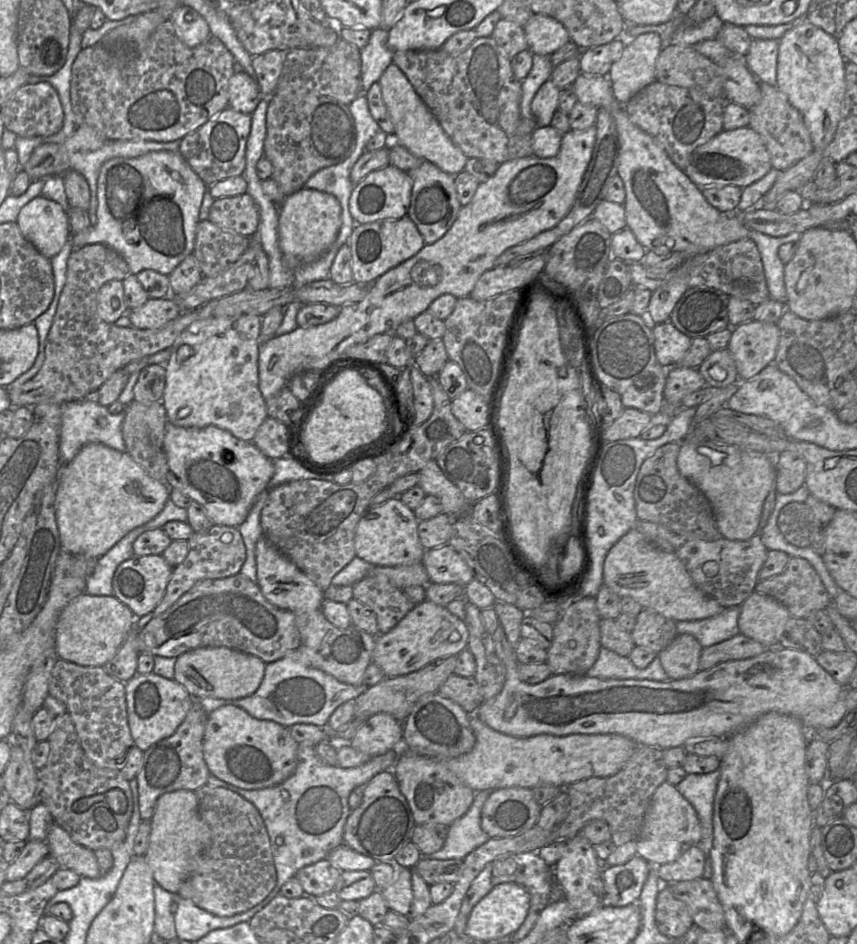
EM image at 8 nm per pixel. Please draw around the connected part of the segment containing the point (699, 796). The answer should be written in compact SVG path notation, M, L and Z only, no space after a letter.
M720 769L705 774L687 773L676 785L677 790L695 808L700 820L702 836L698 846L706 856L704 879L711 879L713 873L710 851L713 846L714 797L720 776Z

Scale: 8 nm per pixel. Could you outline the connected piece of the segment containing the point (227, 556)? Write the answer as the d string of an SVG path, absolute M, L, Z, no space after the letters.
M213 524L206 531L194 532L187 542L187 556L181 564L172 569L165 594L152 612L155 617L165 612L200 581L223 579L239 574L246 559L246 547L237 527Z

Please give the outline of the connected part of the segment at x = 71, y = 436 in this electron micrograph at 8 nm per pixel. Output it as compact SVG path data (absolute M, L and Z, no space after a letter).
M94 397L62 405L62 423L59 441L60 465L71 462L79 450L88 443L101 443L118 451L126 451L122 435L124 418L125 409L118 414L111 414L107 407L100 405Z

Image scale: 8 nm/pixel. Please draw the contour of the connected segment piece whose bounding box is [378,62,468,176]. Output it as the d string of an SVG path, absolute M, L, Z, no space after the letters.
M391 63L382 73L379 84L382 98L395 128L395 140L405 146L415 156L432 162L442 171L456 176L465 170L468 157L444 132L440 123L417 94L412 84L395 64Z

